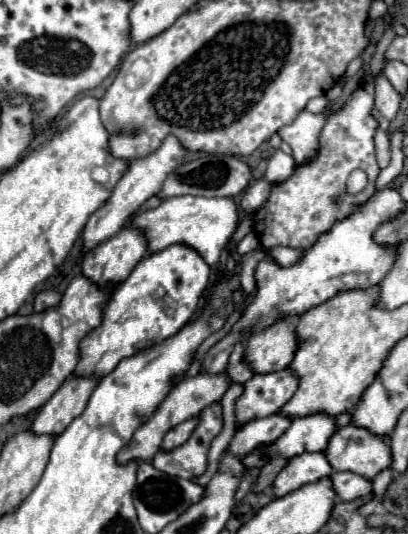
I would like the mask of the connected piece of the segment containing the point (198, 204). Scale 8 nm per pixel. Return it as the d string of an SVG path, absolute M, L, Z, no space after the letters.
M192 195L172 197L172 199L164 199L152 211L144 211L136 215L128 223L128 227L142 231L142 235L146 237L148 255L158 253L168 245L180 243L196 249L208 265L216 265L224 245L230 241L230 237L238 227L238 205L234 199L224 199L224 197L212 197L212 199L192 197Z

